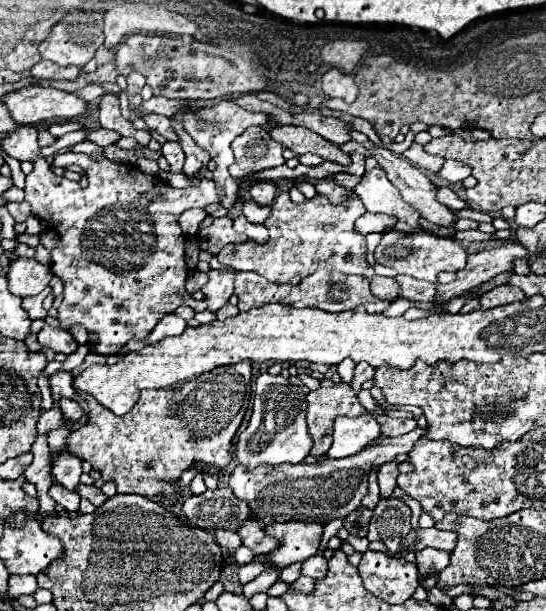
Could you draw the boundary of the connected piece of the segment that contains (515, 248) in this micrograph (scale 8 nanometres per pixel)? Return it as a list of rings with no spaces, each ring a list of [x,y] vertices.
[[[506,240],[504,244],[484,250],[478,254],[468,256],[466,268],[456,274],[456,280],[450,284],[438,284],[438,302],[448,302],[454,296],[460,296],[462,292],[492,280],[494,276],[512,270],[512,262],[516,258],[528,258],[528,250],[520,242]]]

